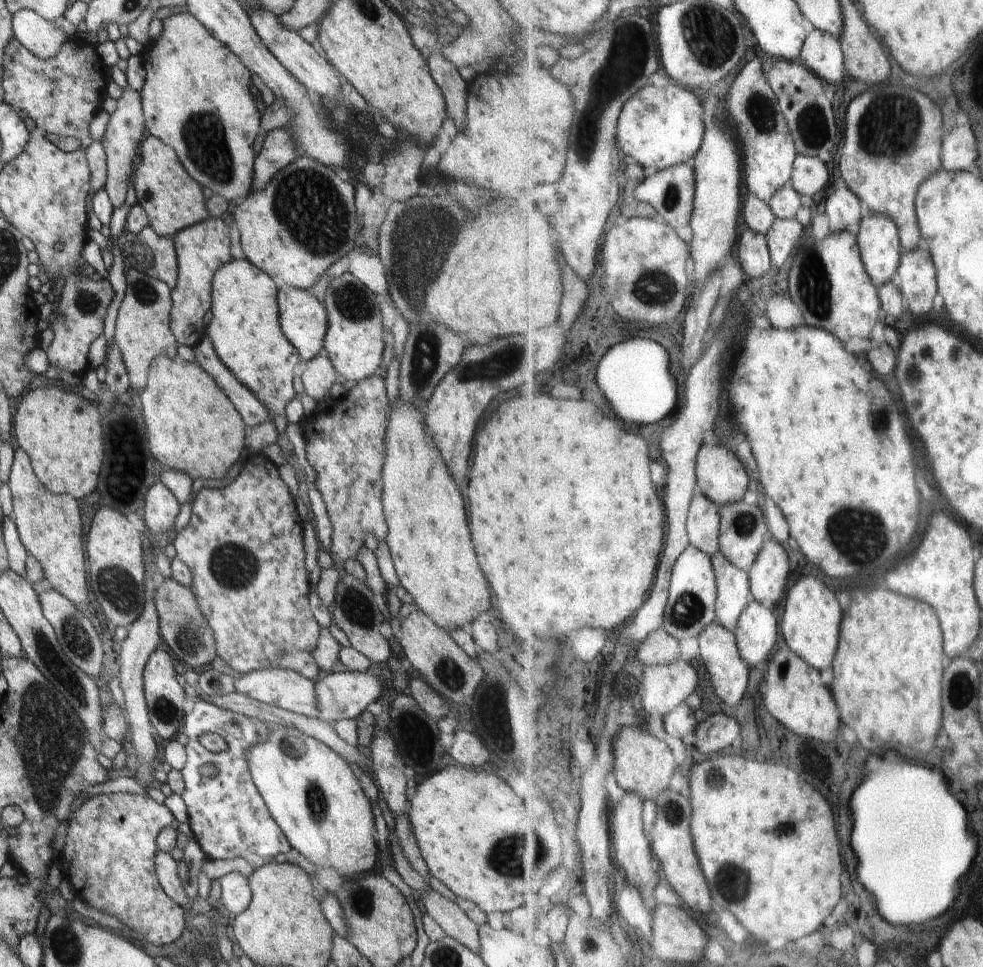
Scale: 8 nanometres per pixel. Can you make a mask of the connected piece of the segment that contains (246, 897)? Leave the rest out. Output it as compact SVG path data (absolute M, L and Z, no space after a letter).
M238 871L229 872L219 878L222 905L227 912L242 914L252 902L252 892L247 878Z

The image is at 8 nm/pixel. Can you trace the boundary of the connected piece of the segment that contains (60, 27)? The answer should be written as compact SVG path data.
M26 9L12 15L12 30L14 38L36 58L50 60L58 56L62 44L74 36L77 26L64 16L48 21Z

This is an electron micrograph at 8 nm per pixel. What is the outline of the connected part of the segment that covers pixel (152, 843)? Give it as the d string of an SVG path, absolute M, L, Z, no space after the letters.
M100 793L86 799L79 807L71 813L65 845L59 852L62 853L63 878L70 882L82 902L118 918L127 928L134 930L136 934L142 934L145 944L162 946L176 942L186 930L186 910L168 898L162 890L154 860L158 854L156 838L163 828L170 826L175 819L174 815L165 804L154 801L148 793Z

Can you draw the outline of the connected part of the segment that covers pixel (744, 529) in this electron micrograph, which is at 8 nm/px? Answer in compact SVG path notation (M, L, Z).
M744 500L722 508L721 552L747 571L753 569L765 548L769 519L763 508Z

